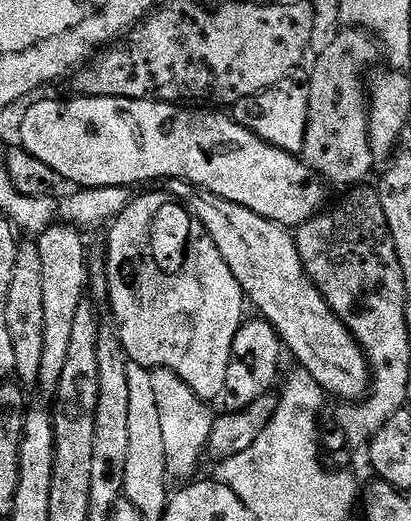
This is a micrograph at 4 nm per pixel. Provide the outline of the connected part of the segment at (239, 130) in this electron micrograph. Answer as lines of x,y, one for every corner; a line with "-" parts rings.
88,95
86,97
74,97
75,99
43,99
40,103
35,103
23,115
23,120
19,123
18,142
37,161
45,161
49,169
55,171
60,180
68,179
75,183
76,188
86,189
89,187
130,187
138,188
138,183
151,183
154,179
166,181
168,179
184,179
189,181
197,189
217,193
217,197
225,197
225,201
233,201
237,205
245,205
245,209
253,209
261,217
265,217
274,223
280,223
282,227
288,229
298,229
305,221
309,221
314,215
318,215
323,203
322,182
311,183
313,172
299,155
290,155
287,151
277,149
269,145
261,137
257,137
249,129
245,129
231,118
230,114
219,109
204,109
199,105
176,105
165,103
157,99
118,99
117,97
105,97
104,95

